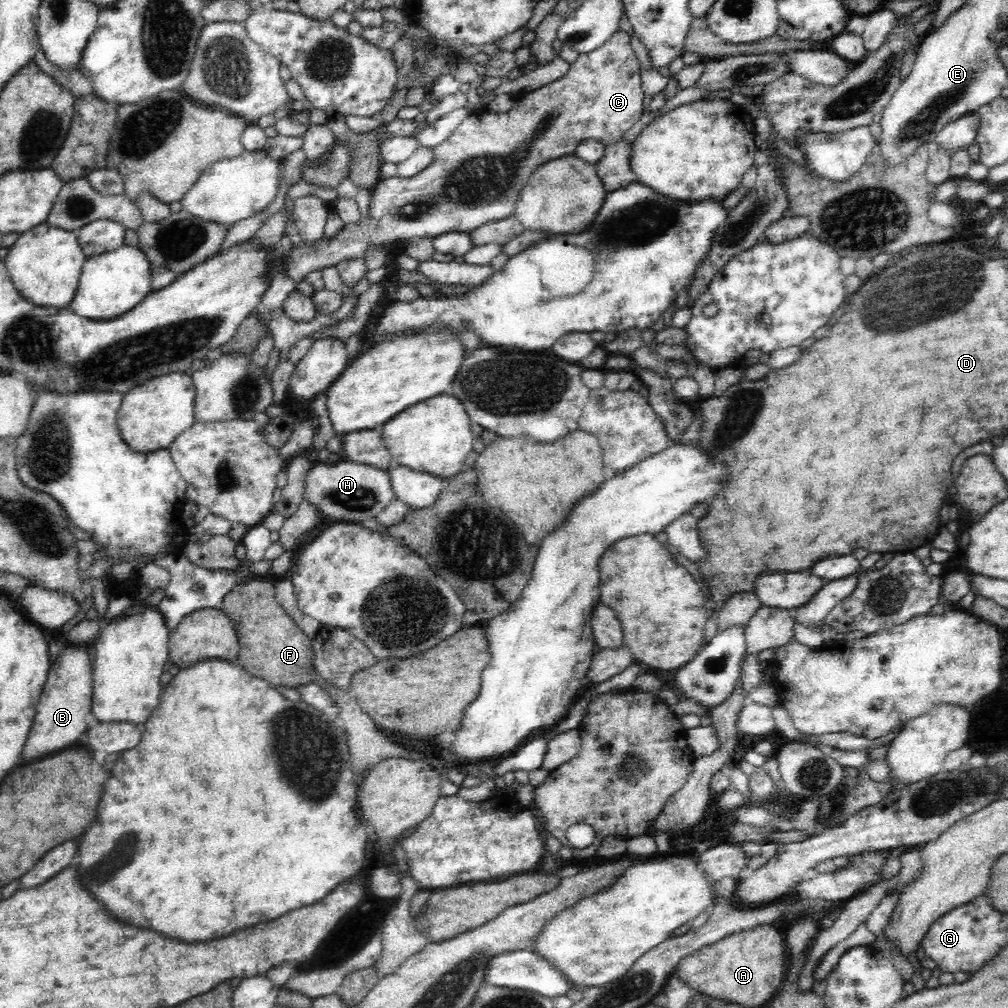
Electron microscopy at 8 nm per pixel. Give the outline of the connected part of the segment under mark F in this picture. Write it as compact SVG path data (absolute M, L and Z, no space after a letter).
M263 578L239 581L224 596L220 609L234 623L239 640L237 661L244 670L274 687L297 688L302 684L312 683L315 654L311 638L278 604L274 583Z

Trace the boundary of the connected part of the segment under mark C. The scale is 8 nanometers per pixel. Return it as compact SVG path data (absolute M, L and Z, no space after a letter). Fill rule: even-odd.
M616 31L602 46L593 50L593 52L588 52L585 54L579 54L579 58L572 64L568 72L558 78L558 80L553 80L536 90L531 90L524 92L516 97L514 106L508 110L508 112L487 112L485 110L475 111L472 114L469 114L465 119L462 120L460 126L458 126L453 133L441 143L437 144L433 148L433 152L436 152L436 160L426 168L426 170L420 171L420 174L416 174L411 178L403 177L390 177L382 179L382 182L377 182L377 184L372 188L372 202L370 202L370 218L362 218L362 224L350 224L346 223L346 226L332 238L326 238L322 236L320 240L312 242L312 244L307 244L307 242L301 241L297 247L291 248L291 252L288 257L285 257L283 254L282 248L277 245L276 248L272 248L272 252L269 255L269 260L271 260L271 268L268 269L267 275L271 276L271 280L276 275L276 271L280 272L281 270L287 272L287 275L292 282L296 284L300 283L302 280L305 280L306 275L314 270L322 271L327 267L336 267L336 264L342 262L342 260L352 260L353 258L364 258L364 252L374 246L374 244L387 244L390 247L390 242L400 241L400 238L418 238L422 237L435 237L445 232L472 232L475 228L481 227L483 224L502 220L513 216L515 209L515 204L518 202L519 196L521 194L522 188L526 186L530 175L545 162L548 160L554 160L561 156L572 155L576 150L576 147L585 140L597 140L602 142L606 147L608 145L614 144L623 138L623 134L632 128L636 121L642 116L642 100L644 100L644 93L642 91L642 81L640 81L639 73L639 61L636 58L636 54L632 50L630 45L631 36L624 31Z

